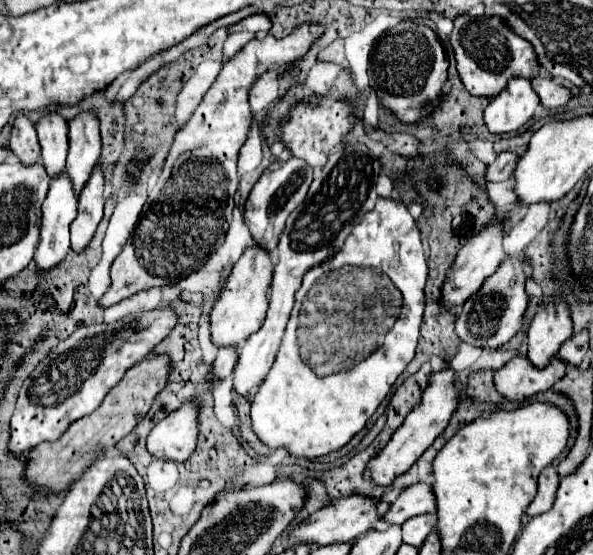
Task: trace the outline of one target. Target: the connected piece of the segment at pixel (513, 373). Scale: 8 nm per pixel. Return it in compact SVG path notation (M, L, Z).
M514 356L506 366L496 370L494 384L508 400L524 400L538 392L546 392L566 374L566 362L554 356L546 368L534 368L526 356Z

